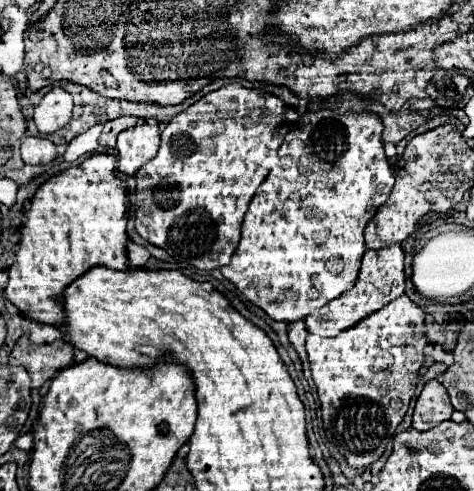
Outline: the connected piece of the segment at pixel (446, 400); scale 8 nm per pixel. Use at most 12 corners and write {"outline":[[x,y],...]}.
{"outline":[[438,379],[416,399],[412,425],[420,431],[450,419],[454,407]]}

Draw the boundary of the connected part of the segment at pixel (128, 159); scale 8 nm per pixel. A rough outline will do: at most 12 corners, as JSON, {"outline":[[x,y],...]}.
{"outline":[[158,123],[118,135],[118,169],[134,175],[160,145]]}

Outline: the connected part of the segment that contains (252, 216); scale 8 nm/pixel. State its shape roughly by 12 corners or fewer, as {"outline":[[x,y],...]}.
{"outline":[[306,111],[220,269],[274,321],[354,285],[376,113]]}

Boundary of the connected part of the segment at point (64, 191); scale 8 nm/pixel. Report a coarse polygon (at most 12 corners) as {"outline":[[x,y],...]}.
{"outline":[[94,153],[34,193],[6,299],[62,325],[62,291],[128,269],[126,181]]}

